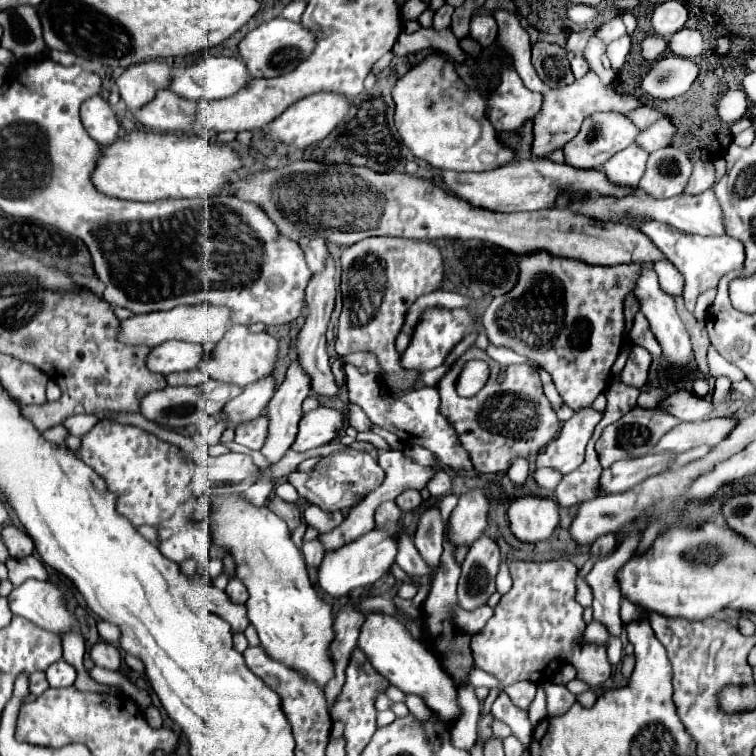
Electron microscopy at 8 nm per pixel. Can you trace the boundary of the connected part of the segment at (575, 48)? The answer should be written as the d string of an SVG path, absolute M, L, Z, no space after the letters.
M585 29L585 31L579 31L579 33L571 31L569 37L567 37L567 43L565 43L567 55L577 55L577 53L581 53L581 51L585 49L589 37L593 37L593 35L595 35L593 29Z

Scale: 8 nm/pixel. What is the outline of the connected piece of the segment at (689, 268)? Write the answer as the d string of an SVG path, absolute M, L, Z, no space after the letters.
M643 221L639 227L653 243L655 247L675 265L675 269L679 269L679 273L683 273L685 279L685 289L683 289L683 301L687 311L694 312L695 303L701 293L715 289L717 283L721 281L723 275L727 275L731 269L733 271L741 271L743 269L743 261L745 261L745 251L743 251L743 243L723 235L723 237L701 237L701 235L687 235L681 233L673 227L661 225L657 221Z

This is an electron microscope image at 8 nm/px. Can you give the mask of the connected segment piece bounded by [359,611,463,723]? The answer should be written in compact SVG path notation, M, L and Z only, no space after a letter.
M367 613L367 621L361 627L361 635L359 635L359 647L367 653L367 657L371 659L373 667L385 675L395 687L399 687L405 695L413 693L417 697L423 699L423 703L443 721L447 723L455 723L461 719L463 709L457 701L457 687L453 685L453 681L447 677L447 673L439 667L437 657L433 655L433 651L423 645L421 641L413 639L409 635L409 631L391 615L385 613Z

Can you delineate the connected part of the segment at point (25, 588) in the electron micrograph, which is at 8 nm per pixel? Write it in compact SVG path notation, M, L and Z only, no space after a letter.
M29 579L21 587L15 587L9 595L9 607L13 615L25 617L39 625L39 629L59 637L79 631L79 623L75 615L67 611L61 591L49 581Z

